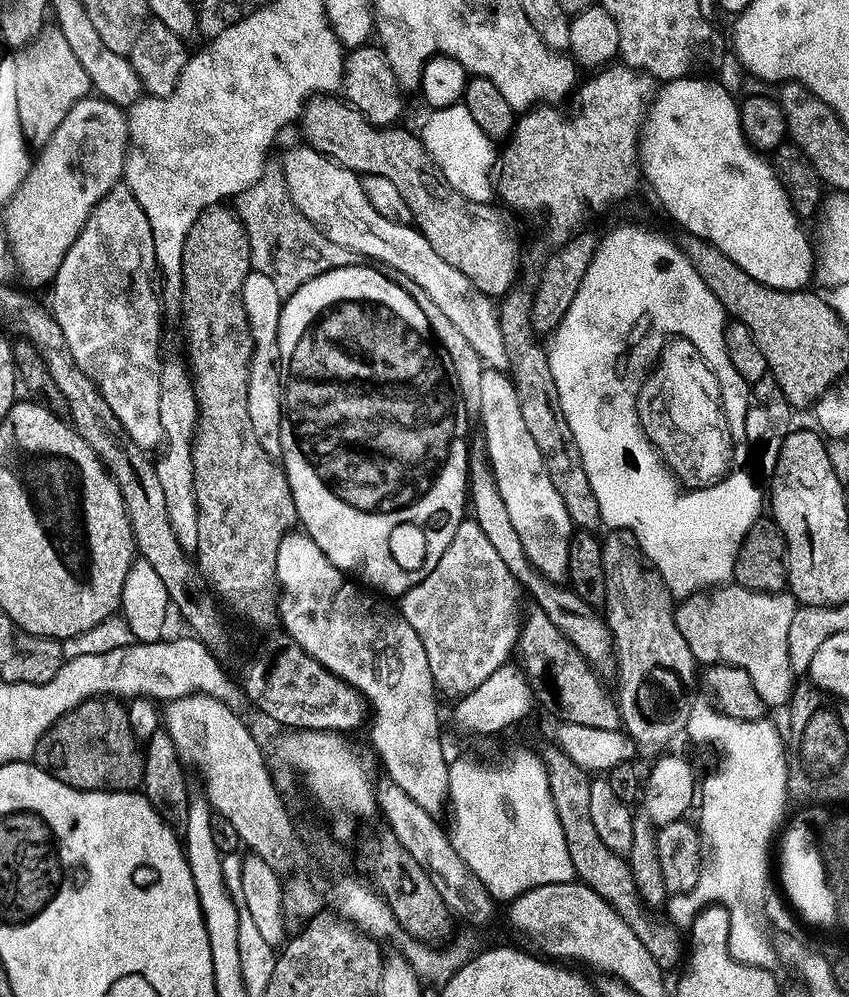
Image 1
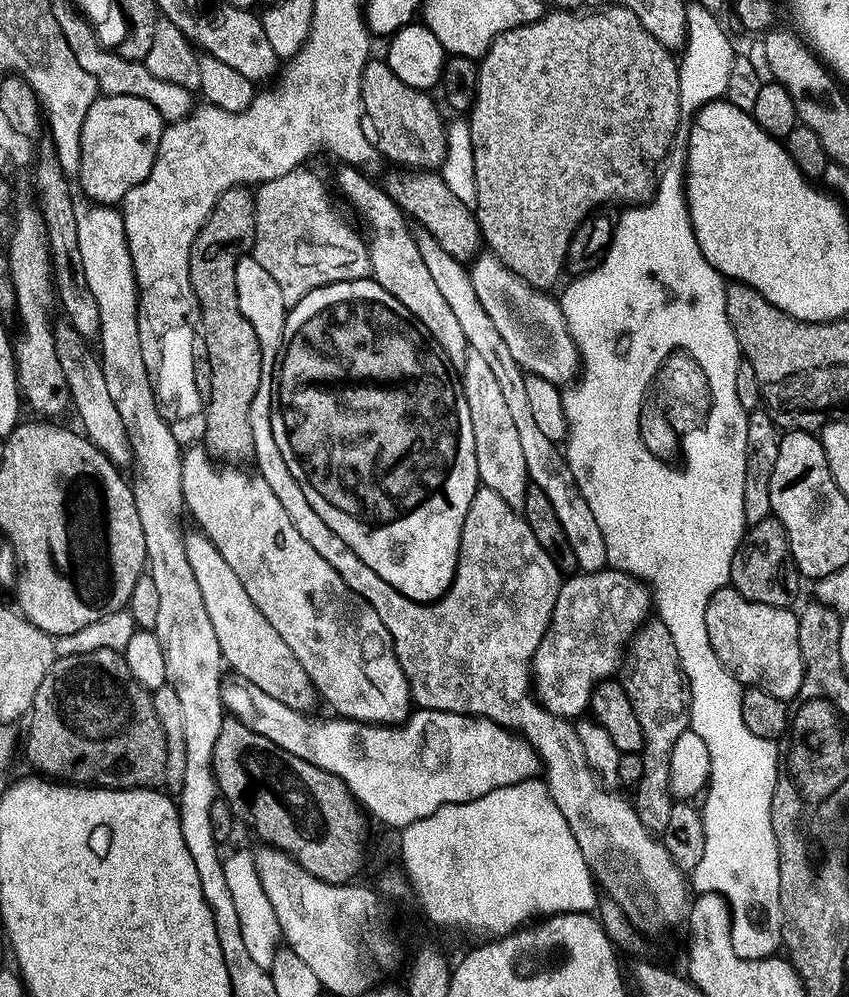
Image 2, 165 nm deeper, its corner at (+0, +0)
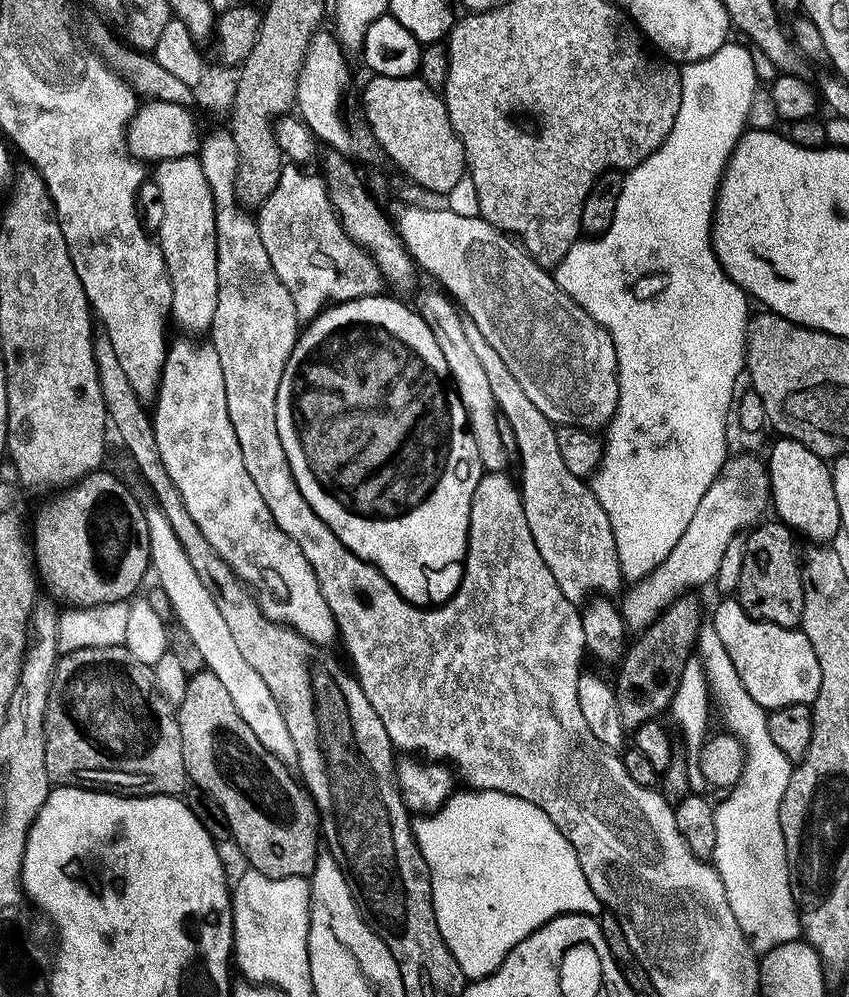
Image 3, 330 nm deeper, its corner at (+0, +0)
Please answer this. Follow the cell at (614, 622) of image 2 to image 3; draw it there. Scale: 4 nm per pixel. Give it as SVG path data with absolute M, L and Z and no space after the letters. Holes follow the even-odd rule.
M729 455L720 468L720 475L706 494L702 494L702 502L698 502L698 510L694 510L694 518L690 518L690 526L682 530L682 538L678 538L674 550L670 550L667 558L650 575L635 581L624 601L619 602L618 609L625 625L635 630L648 628L654 618L658 618L660 612L679 596L698 589L699 584L711 585L718 574L726 546L734 537L751 529L765 515L764 511L769 511L771 499L767 463L761 457L759 460L756 456Z

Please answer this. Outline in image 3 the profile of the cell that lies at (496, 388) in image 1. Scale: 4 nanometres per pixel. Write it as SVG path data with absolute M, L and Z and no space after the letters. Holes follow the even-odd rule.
M435 290L436 292L424 292L420 296L420 304L418 303L418 311L420 316L426 322L426 326L430 326L430 330L434 334L434 342L438 342L438 350L442 350L442 358L446 358L446 366L450 370L450 374L452 375L452 383L456 385L456 393L460 396L460 401L462 402L462 406L466 410L466 414L468 415L468 428L472 432L472 437L474 438L474 446L478 450L478 458L480 459L480 467L483 469L485 473L489 472L504 472L506 466L504 463L509 463L509 456L506 454L506 450L502 450L502 438L498 434L498 411L497 406L495 404L494 395L490 392L489 381L486 378L485 371L482 370L481 362L477 359L477 356L474 355L473 350L469 347L469 342L465 337L465 331L462 330L462 314L460 310L457 308L457 305L453 303L451 299L443 291Z

